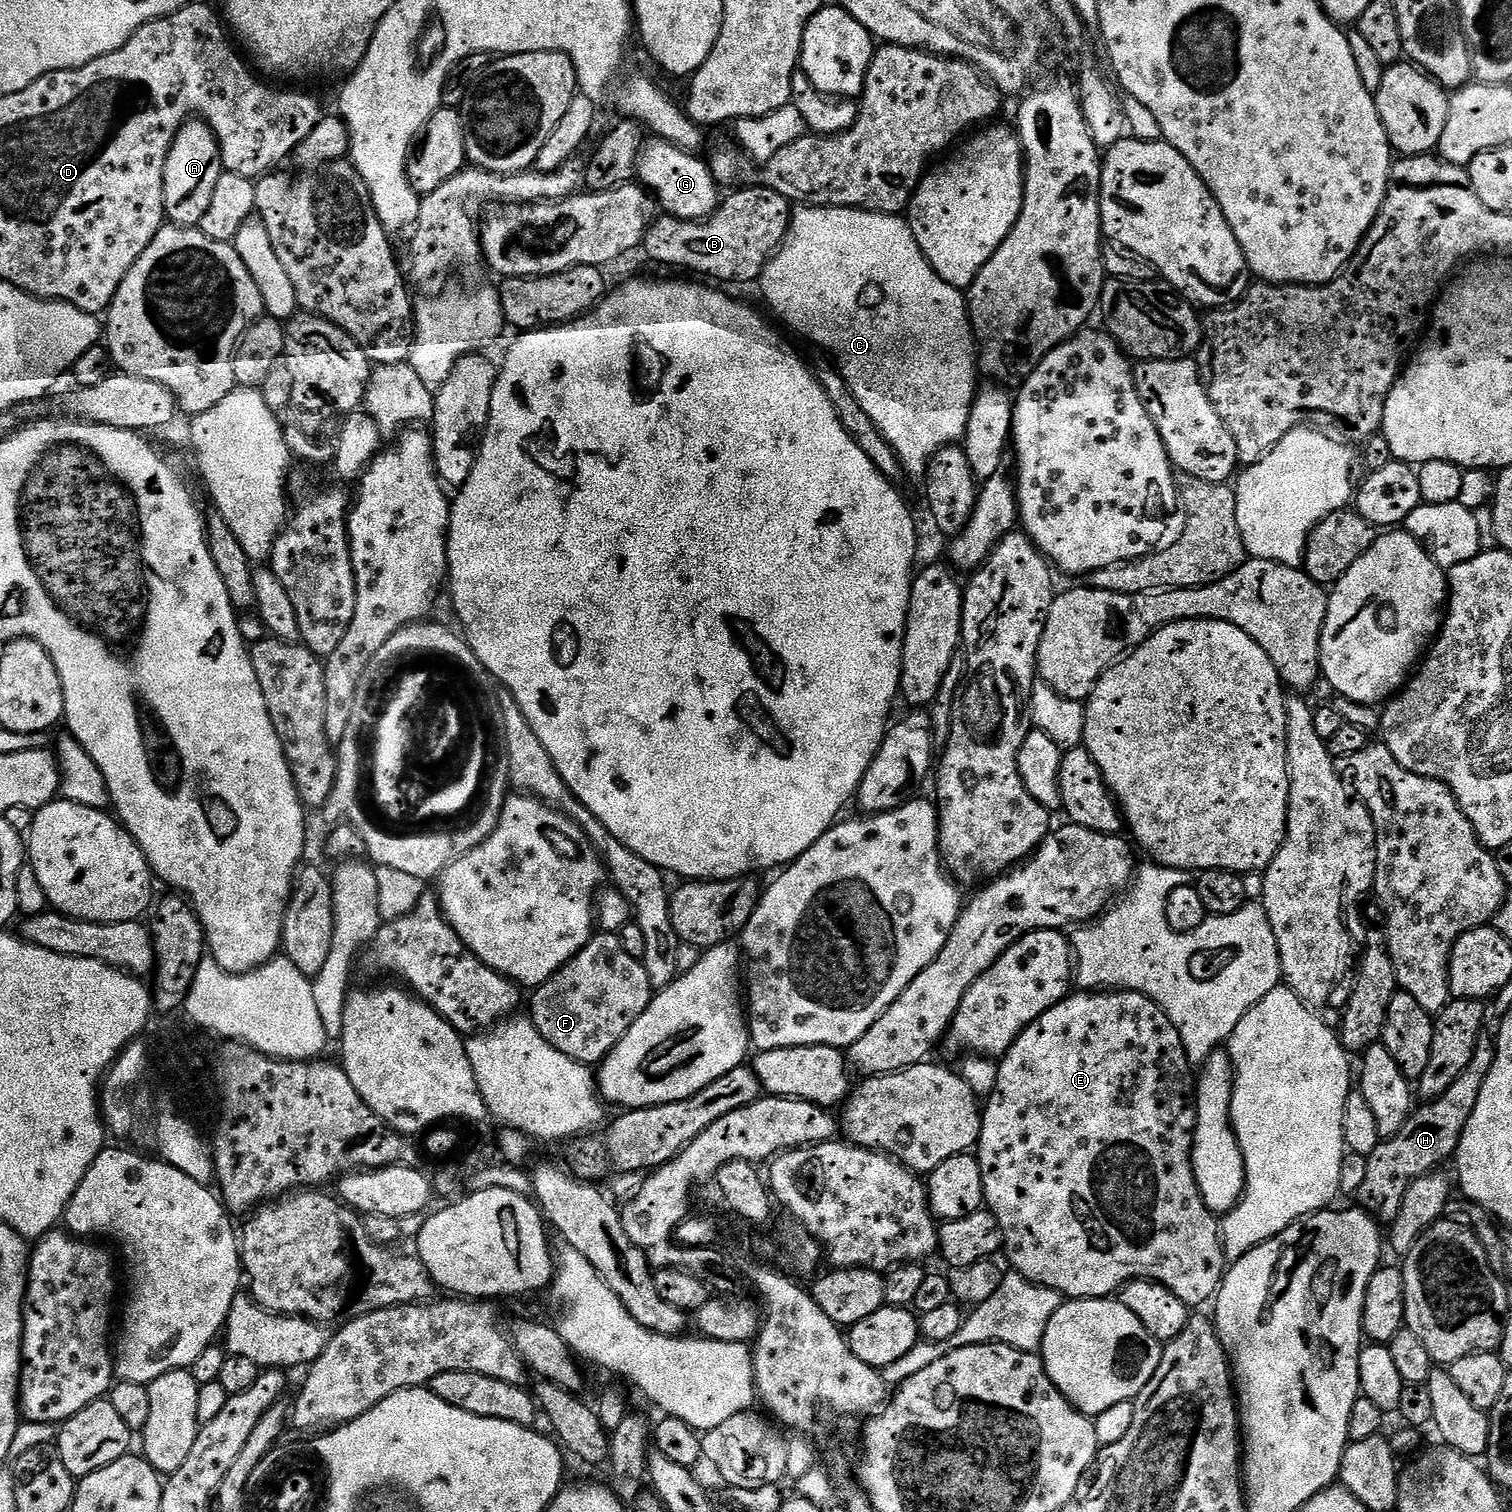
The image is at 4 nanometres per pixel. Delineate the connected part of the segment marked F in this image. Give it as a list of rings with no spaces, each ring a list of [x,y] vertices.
[[[600,932],[593,935],[585,948],[570,962],[566,962],[539,988],[531,993],[532,1013],[530,1019],[532,1025],[554,1046],[554,1050],[562,1050],[566,1058],[574,1058],[579,1064],[596,1066],[604,1057],[622,1042],[626,1030],[638,1022],[638,1018],[650,1006],[653,998],[650,978],[646,978],[644,961],[626,954],[626,946],[622,946],[619,935],[615,932]]]

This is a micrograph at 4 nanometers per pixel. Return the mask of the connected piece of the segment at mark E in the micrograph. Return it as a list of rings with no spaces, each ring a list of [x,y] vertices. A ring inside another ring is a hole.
[[[1080,990],[1075,994],[1069,994],[1063,1000],[1059,1000],[1054,1007],[1046,1010],[1046,1014],[1039,1016],[1033,1024],[1025,1030],[1021,1036],[1012,1044],[1012,1049],[999,1061],[996,1070],[996,1089],[987,1097],[982,1108],[984,1121],[980,1131],[980,1143],[978,1145],[978,1159],[982,1166],[982,1186],[984,1187],[984,1202],[987,1211],[994,1214],[994,1218],[1000,1227],[1000,1233],[1004,1239],[1002,1245],[1003,1255],[1008,1255],[1008,1260],[1012,1263],[1011,1271],[1017,1276],[1026,1278],[1031,1284],[1037,1284],[1043,1288],[1052,1288],[1060,1293],[1061,1297],[1073,1300],[1103,1300],[1119,1293],[1125,1284],[1132,1280],[1157,1280],[1162,1286],[1174,1290],[1182,1302],[1190,1306],[1204,1304],[1213,1299],[1220,1289],[1221,1281],[1224,1279],[1226,1271],[1226,1257],[1224,1254],[1224,1242],[1220,1235],[1220,1226],[1217,1217],[1207,1208],[1203,1201],[1202,1194],[1198,1190],[1198,1182],[1194,1174],[1192,1165],[1192,1143],[1196,1133],[1196,1086],[1194,1083],[1194,1068],[1188,1062],[1188,1055],[1184,1049],[1182,1038],[1178,1030],[1174,1030],[1174,1022],[1166,1018],[1162,1009],[1153,1002],[1151,998],[1145,996],[1143,992],[1126,992],[1123,990]]]

